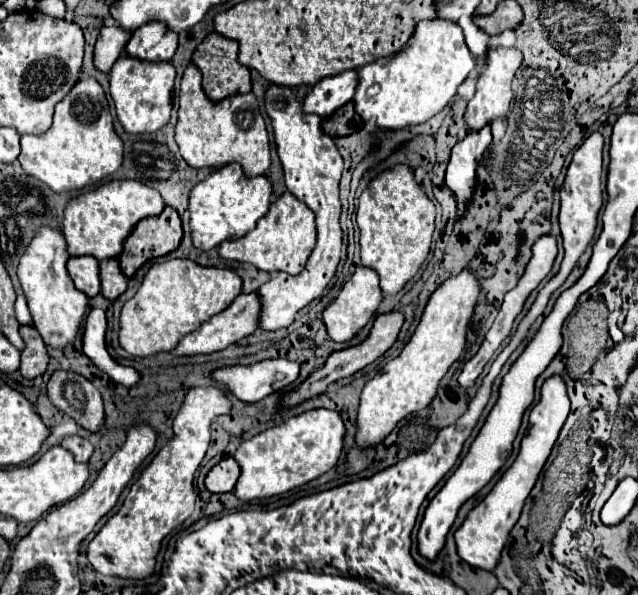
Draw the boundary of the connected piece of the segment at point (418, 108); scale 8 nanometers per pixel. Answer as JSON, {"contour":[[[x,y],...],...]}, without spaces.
{"contour":[[[424,19],[416,23],[416,29],[408,43],[396,53],[364,67],[356,69],[358,87],[354,103],[346,103],[332,117],[322,121],[322,129],[330,137],[350,135],[362,129],[364,121],[374,121],[382,129],[404,129],[408,125],[426,123],[440,113],[456,95],[460,83],[474,69],[474,57],[464,43],[464,33],[456,23],[442,19]]]}

